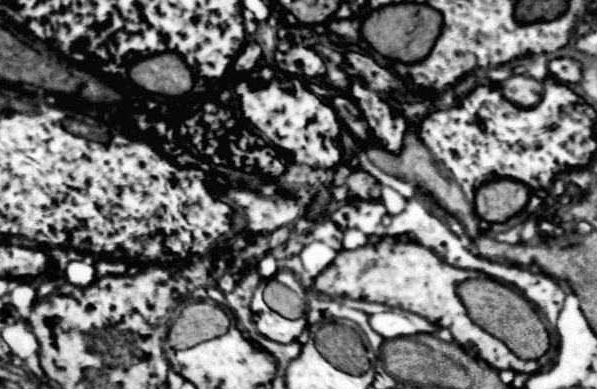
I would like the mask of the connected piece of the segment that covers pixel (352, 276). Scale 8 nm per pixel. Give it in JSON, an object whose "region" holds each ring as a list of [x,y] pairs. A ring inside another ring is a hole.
{"region":[[[383,237],[377,245],[359,247],[355,251],[341,249],[335,261],[315,277],[315,289],[329,297],[347,297],[347,299],[365,299],[383,303],[389,307],[401,307],[405,311],[417,313],[425,317],[429,323],[447,327],[455,341],[465,347],[477,351],[477,355],[487,361],[493,369],[511,369],[517,373],[537,373],[541,371],[539,361],[519,359],[503,341],[489,335],[485,329],[475,325],[469,317],[461,297],[457,295],[457,287],[465,279],[485,279],[479,271],[467,271],[445,263],[437,253],[429,251],[419,243],[403,243],[398,238]]]}

